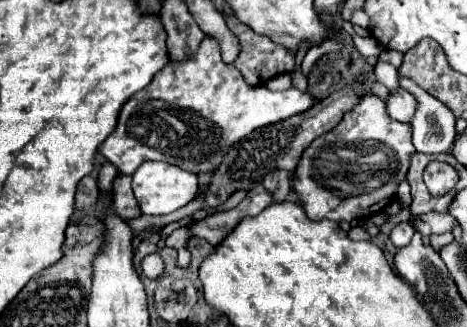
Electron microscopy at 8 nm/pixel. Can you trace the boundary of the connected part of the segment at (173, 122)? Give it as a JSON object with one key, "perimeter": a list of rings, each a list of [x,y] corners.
{"perimeter":[[[205,37],[199,45],[199,51],[193,53],[187,61],[183,63],[167,63],[153,81],[135,93],[125,107],[119,113],[117,129],[113,135],[109,135],[99,151],[113,163],[119,173],[123,175],[133,175],[135,169],[143,161],[165,161],[169,165],[177,165],[185,171],[191,171],[195,175],[205,175],[209,171],[215,171],[221,163],[223,157],[229,153],[233,145],[237,145],[241,139],[249,137],[249,133],[283,121],[287,117],[293,117],[313,105],[313,97],[309,93],[301,93],[295,87],[289,91],[271,91],[267,87],[251,87],[245,83],[241,73],[235,69],[235,65],[225,65],[221,61],[221,47],[213,37]]]}

